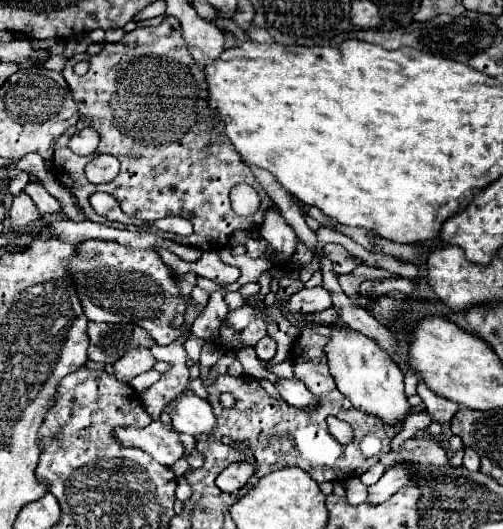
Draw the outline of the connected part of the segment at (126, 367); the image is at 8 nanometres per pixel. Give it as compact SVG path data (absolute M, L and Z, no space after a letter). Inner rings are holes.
M133 349L123 359L119 359L113 367L115 367L115 377L119 381L129 383L139 373L153 369L153 365L155 365L155 357L151 355L149 349Z

